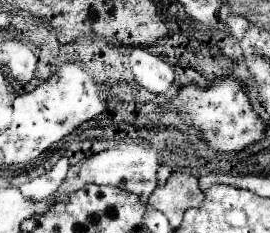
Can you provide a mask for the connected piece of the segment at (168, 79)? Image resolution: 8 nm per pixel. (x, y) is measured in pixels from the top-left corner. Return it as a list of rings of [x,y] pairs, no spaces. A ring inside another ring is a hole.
[[[134,48],[134,52],[130,54],[130,64],[134,68],[136,82],[142,88],[154,94],[162,94],[172,88],[174,70],[160,56],[154,56],[144,48]]]

